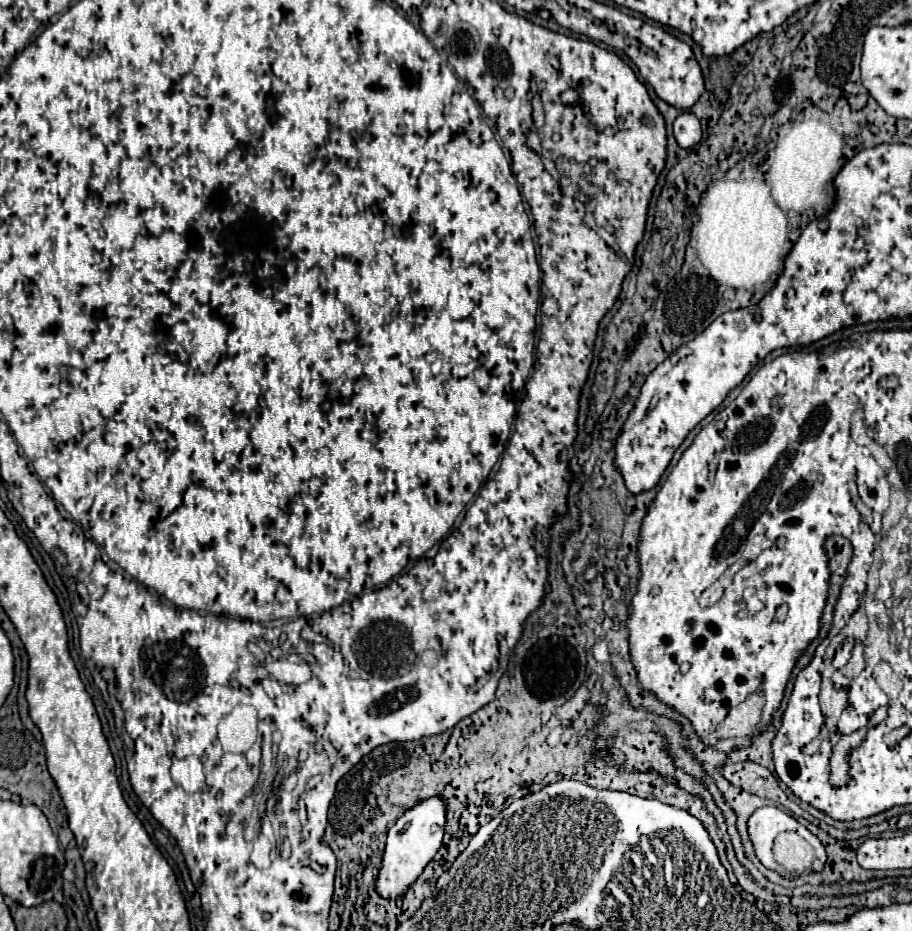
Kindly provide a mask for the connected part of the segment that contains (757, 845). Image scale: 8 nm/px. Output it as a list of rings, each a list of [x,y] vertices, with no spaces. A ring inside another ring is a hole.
[[[777,807],[757,809],[747,821],[747,831],[749,831],[749,839],[753,843],[755,857],[767,869],[777,871],[785,879],[795,879],[795,877],[801,877],[805,873],[811,873],[813,861],[817,859],[817,853],[825,853],[823,843],[811,831],[807,831],[789,813],[785,813]]]

